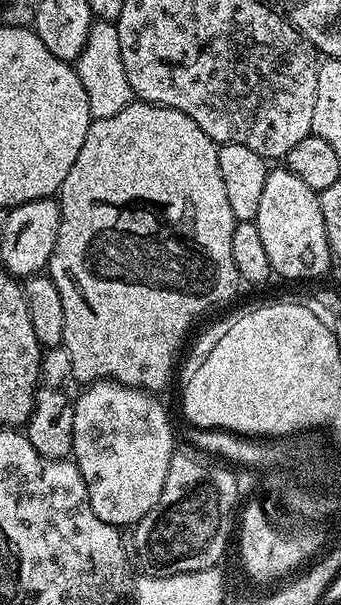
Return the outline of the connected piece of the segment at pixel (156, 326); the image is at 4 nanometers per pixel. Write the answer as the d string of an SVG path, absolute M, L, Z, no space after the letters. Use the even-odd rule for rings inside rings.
M131 102L124 109L119 110L118 114L108 117L105 120L93 119L92 125L86 130L86 142L82 142L82 150L78 150L78 158L74 158L74 166L70 166L70 174L62 182L58 193L58 203L60 206L60 225L58 226L58 238L54 242L54 250L48 259L46 275L58 286L58 294L62 298L62 311L66 317L66 326L64 327L63 348L69 352L70 366L72 367L73 381L81 380L81 385L87 386L95 384L98 380L114 380L118 384L124 384L127 388L142 388L146 392L153 394L159 393L159 388L164 388L172 380L172 367L176 364L176 351L180 348L180 343L184 340L184 335L188 332L188 327L203 314L207 308L212 308L215 304L220 304L223 300L228 300L236 292L238 277L236 267L234 266L234 254L230 254L230 241L234 239L234 226L237 224L234 218L234 210L230 210L230 201L226 195L226 185L222 183L222 170L218 170L218 154L220 153L218 145L194 122L194 118L186 118L173 108L167 108L161 104L145 104L143 102Z

